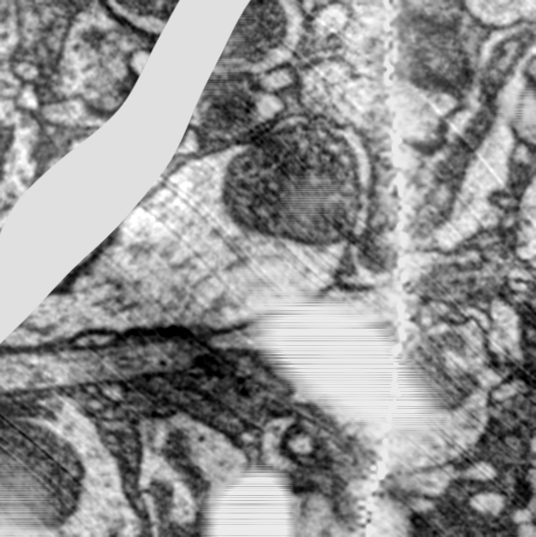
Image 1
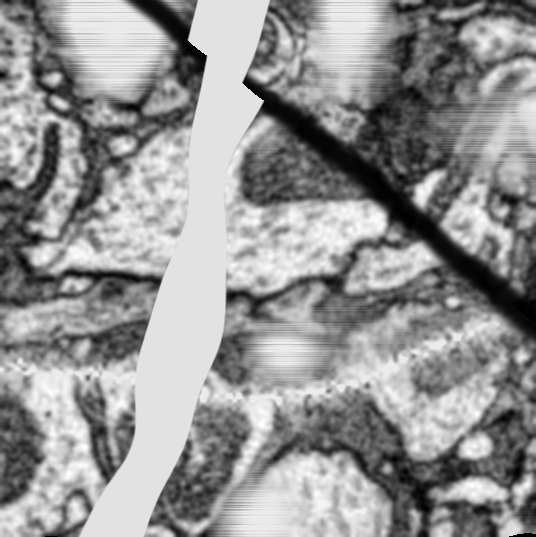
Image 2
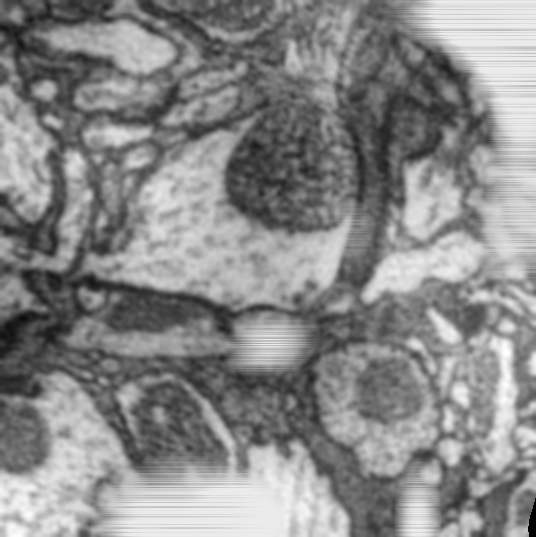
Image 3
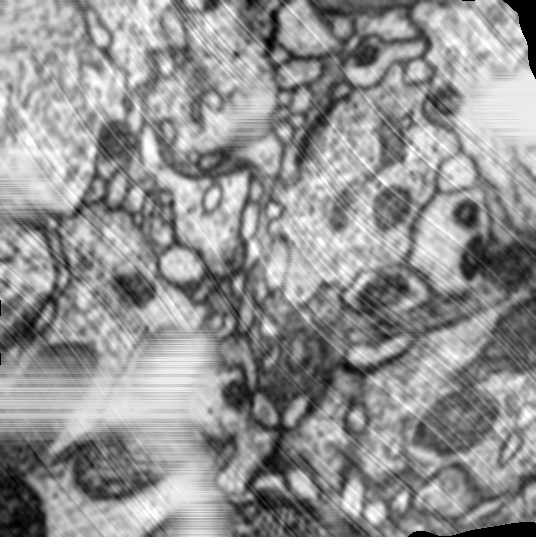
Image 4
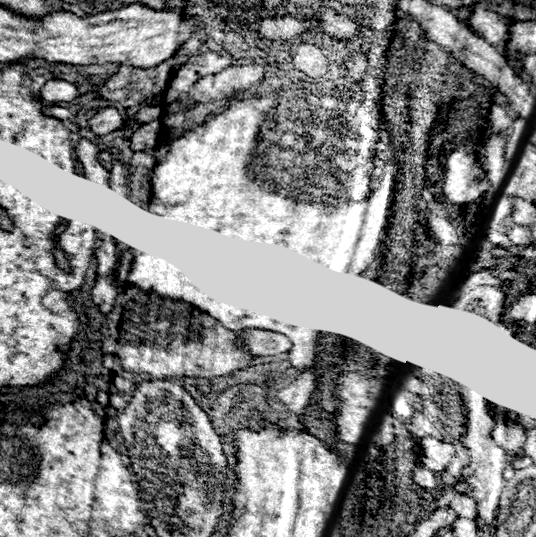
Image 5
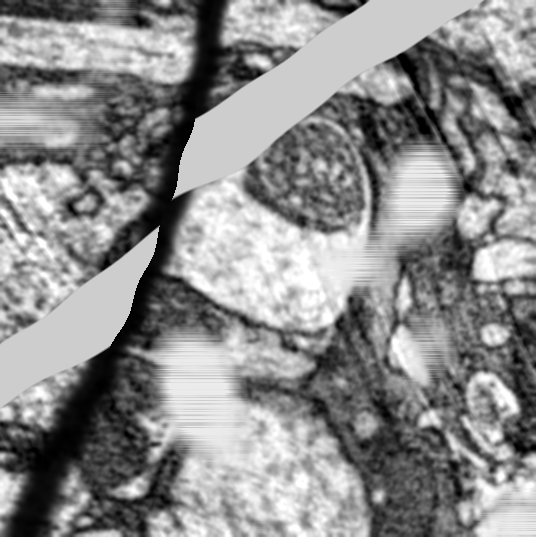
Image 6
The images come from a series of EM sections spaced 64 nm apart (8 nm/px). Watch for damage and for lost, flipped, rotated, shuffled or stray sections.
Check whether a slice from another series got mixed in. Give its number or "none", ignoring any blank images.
4

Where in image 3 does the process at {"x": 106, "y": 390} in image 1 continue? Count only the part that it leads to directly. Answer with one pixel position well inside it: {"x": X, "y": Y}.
{"x": 112, "y": 366}

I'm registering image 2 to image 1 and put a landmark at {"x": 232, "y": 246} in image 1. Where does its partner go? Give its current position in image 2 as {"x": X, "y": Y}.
{"x": 246, "y": 232}

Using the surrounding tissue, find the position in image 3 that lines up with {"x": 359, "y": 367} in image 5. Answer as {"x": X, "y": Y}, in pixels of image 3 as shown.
{"x": 348, "y": 346}

